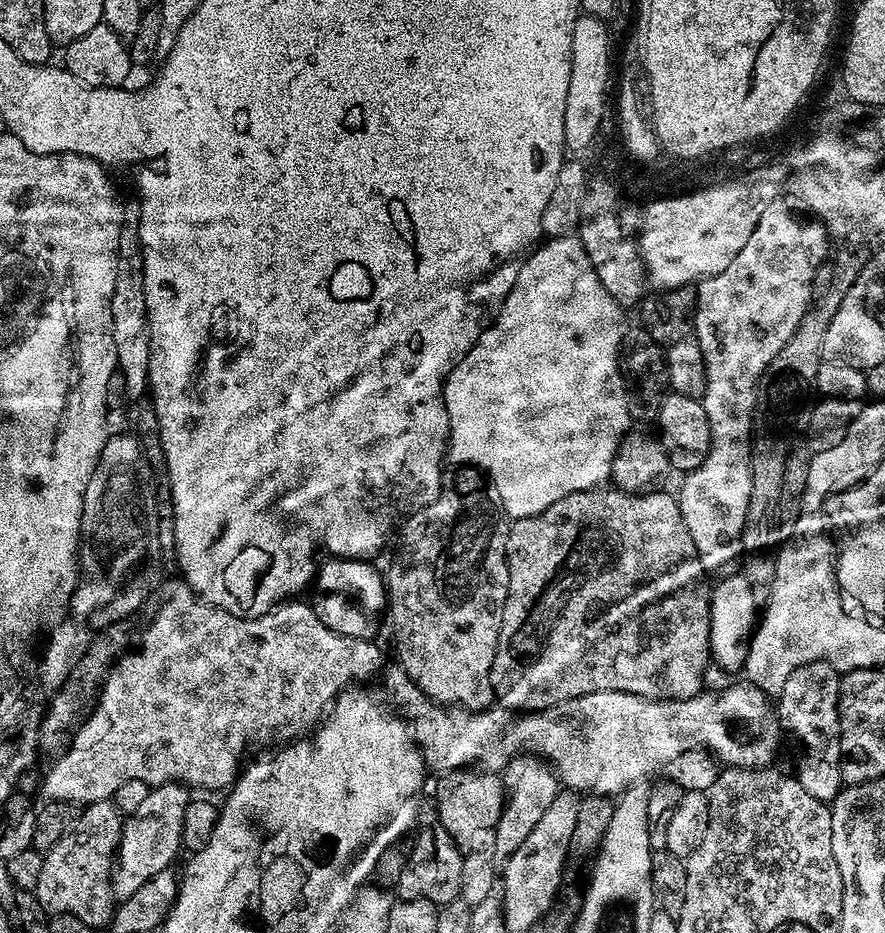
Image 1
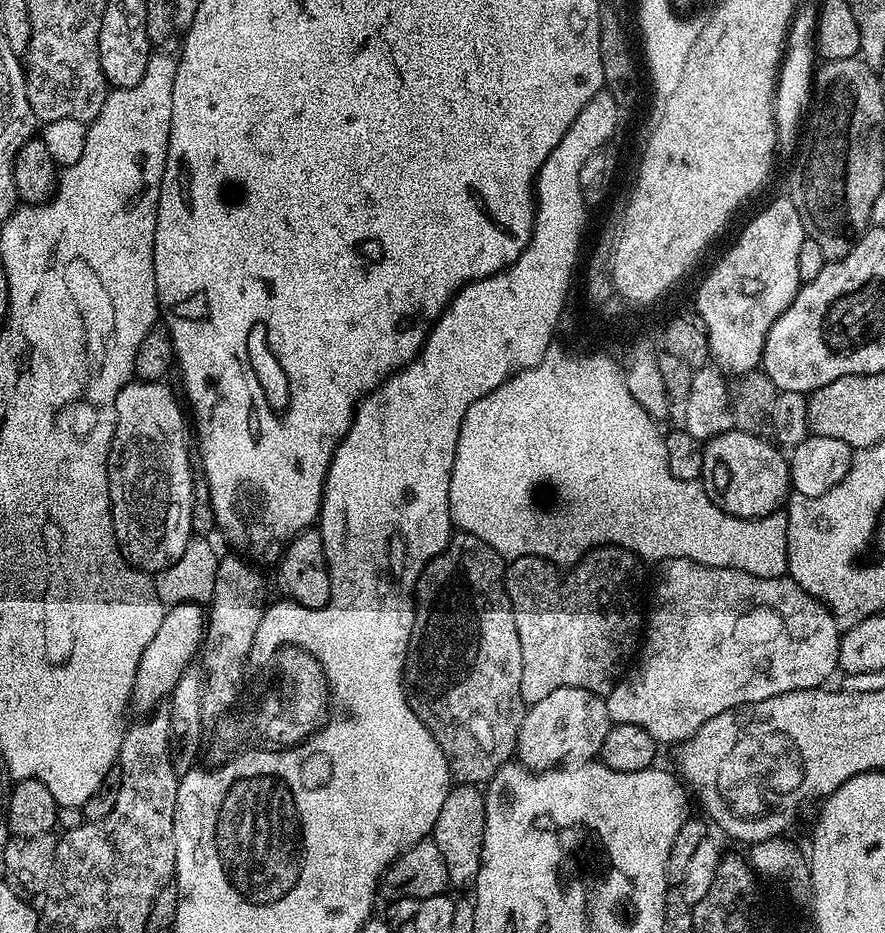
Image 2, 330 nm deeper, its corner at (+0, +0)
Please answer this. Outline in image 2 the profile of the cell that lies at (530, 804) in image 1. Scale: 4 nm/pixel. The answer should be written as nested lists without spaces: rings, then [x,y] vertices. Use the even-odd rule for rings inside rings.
[[[559,688],[525,711],[516,735],[514,756],[532,774],[564,765],[586,764],[599,757],[606,730],[612,725],[608,701],[603,695],[581,688]]]

